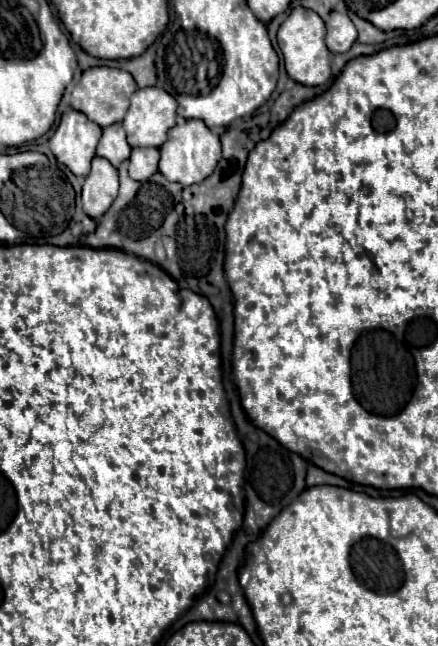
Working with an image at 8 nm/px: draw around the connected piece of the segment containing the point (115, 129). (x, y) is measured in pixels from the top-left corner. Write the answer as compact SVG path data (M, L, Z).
M112 124L106 126L102 130L102 138L98 144L96 154L110 160L116 168L120 166L120 162L124 162L130 156L130 144L126 142L126 132L122 128L122 124Z

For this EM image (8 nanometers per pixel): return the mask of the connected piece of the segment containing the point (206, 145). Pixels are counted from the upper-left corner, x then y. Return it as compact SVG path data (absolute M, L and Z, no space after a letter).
M184 120L168 130L168 138L160 146L158 170L164 174L168 182L190 186L206 180L214 172L220 156L222 156L222 146L218 134L214 134L202 120Z

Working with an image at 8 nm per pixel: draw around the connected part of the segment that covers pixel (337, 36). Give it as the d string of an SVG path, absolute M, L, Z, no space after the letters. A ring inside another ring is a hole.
M332 12L326 22L326 46L330 52L348 52L356 42L356 28L348 14Z

